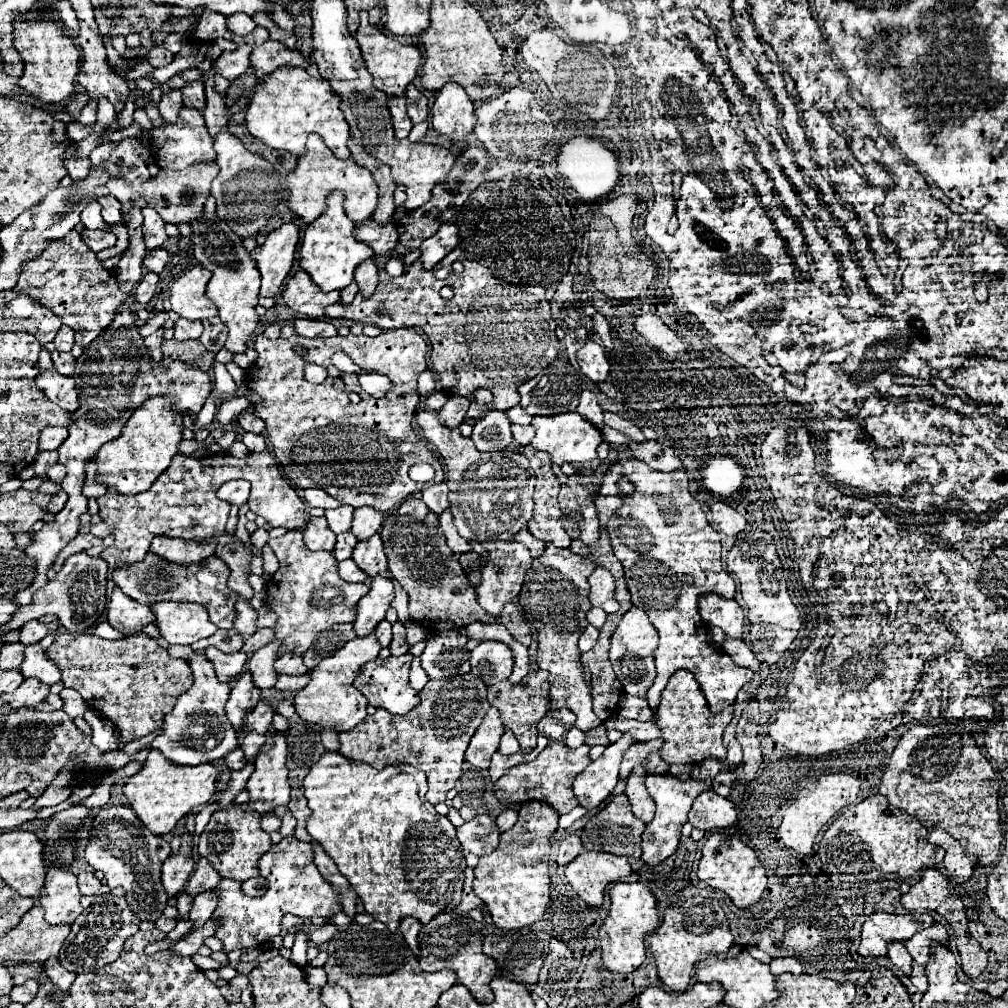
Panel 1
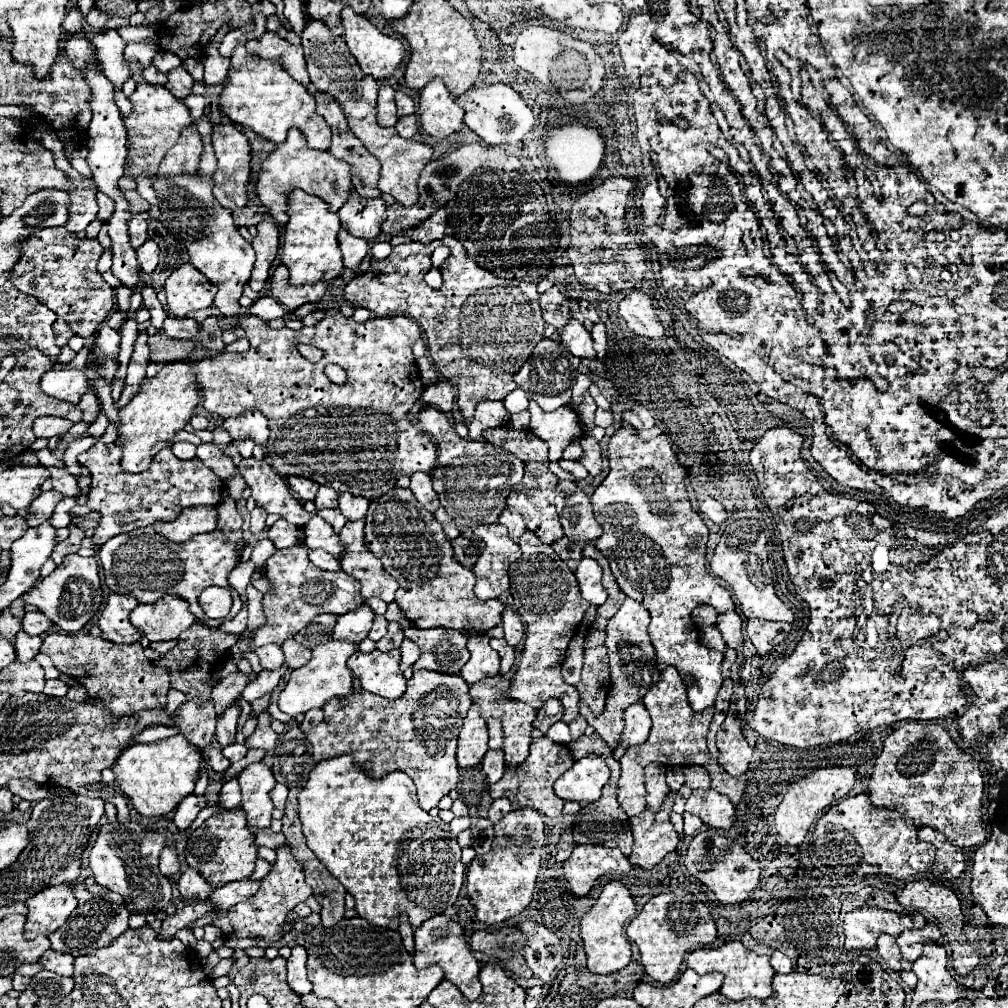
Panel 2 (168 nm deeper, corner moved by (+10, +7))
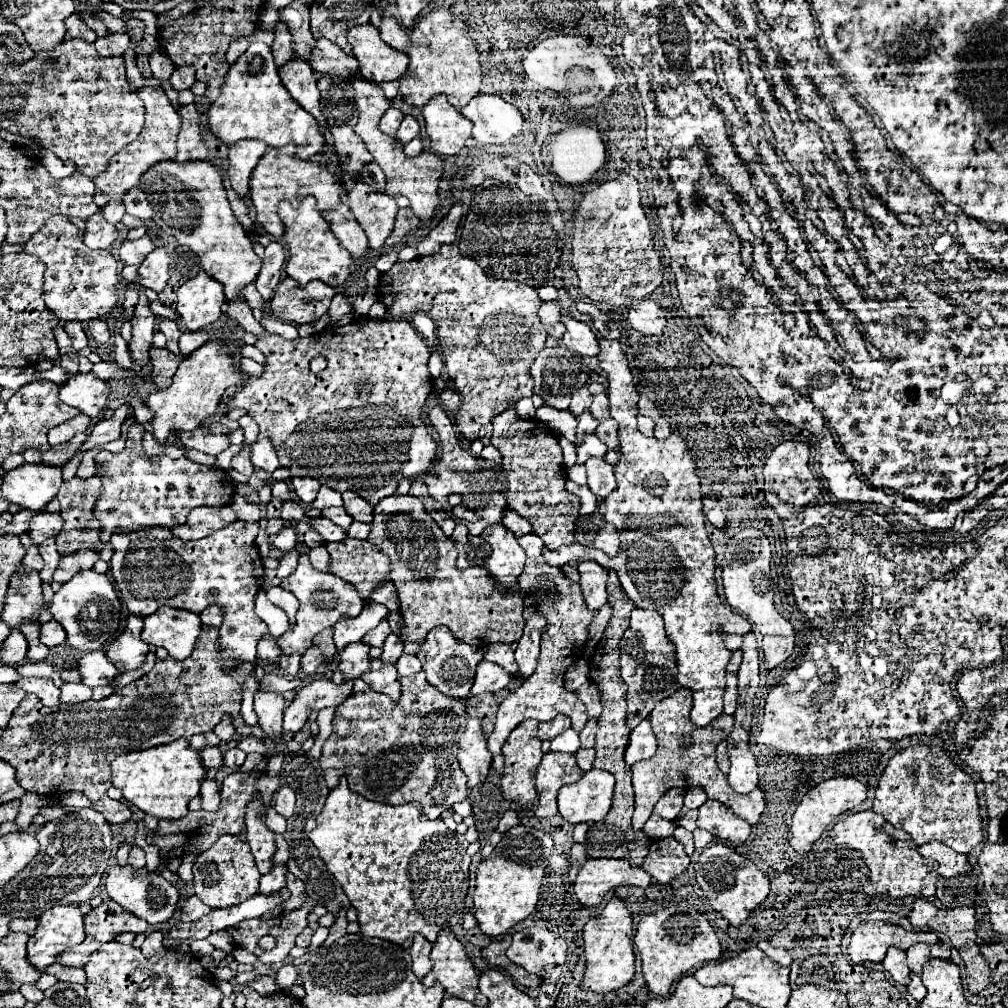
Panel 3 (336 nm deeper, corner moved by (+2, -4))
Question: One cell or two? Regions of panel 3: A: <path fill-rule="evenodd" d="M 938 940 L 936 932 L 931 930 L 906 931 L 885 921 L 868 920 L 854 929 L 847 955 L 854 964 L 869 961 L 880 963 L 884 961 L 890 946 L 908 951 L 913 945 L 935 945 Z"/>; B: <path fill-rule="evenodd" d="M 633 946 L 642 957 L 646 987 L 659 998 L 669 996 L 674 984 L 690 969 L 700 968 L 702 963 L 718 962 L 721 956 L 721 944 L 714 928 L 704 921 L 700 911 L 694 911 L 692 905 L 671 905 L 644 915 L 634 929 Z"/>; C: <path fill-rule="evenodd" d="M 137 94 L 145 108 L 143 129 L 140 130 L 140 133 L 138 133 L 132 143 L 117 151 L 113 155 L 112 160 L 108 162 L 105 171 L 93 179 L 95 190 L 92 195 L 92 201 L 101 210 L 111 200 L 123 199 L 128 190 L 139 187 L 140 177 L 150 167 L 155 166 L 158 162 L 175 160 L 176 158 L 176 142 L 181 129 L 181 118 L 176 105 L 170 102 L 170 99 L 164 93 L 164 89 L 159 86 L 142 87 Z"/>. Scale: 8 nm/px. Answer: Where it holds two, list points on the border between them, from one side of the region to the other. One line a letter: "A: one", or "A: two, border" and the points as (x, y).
A: one
B: one
C: one

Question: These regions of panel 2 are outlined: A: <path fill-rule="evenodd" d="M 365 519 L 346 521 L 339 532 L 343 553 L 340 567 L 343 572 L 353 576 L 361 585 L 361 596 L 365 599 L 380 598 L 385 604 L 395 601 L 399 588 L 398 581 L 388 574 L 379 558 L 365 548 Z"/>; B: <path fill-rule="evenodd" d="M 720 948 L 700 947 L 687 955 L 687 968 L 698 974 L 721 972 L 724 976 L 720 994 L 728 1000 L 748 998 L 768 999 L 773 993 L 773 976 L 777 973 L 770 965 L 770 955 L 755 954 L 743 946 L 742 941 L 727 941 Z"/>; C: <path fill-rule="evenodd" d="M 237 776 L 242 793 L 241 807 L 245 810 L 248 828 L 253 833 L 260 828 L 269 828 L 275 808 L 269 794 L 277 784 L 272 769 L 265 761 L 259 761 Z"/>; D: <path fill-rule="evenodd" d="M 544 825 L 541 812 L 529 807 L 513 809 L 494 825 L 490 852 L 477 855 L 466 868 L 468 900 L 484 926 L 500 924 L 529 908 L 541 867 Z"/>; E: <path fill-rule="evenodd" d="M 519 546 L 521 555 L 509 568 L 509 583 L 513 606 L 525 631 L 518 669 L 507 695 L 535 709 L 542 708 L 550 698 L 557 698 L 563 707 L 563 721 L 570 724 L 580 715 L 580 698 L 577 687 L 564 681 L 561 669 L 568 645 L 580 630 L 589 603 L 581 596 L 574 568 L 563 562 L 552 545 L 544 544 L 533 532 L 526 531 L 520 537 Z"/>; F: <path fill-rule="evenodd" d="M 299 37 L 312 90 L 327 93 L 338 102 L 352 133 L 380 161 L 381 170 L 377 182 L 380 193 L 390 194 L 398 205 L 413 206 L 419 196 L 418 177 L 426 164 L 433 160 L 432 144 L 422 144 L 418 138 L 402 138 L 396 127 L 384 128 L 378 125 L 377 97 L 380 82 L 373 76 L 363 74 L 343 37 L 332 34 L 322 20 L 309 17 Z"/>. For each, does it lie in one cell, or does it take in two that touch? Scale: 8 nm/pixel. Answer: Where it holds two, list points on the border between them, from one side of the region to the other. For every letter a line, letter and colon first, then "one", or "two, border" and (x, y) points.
A: one
B: one
C: one
D: one
E: one
F: one

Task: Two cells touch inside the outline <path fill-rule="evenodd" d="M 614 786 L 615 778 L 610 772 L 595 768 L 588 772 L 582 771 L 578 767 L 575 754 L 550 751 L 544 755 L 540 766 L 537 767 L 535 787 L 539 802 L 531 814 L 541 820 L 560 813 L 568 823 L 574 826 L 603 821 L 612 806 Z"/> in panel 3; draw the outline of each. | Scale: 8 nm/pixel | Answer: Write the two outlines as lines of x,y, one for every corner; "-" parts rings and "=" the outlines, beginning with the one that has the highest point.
568,752
546,753
537,767
535,787
539,802
531,814
539,820
548,819
557,815
557,795
560,788
567,784
574,784
584,776
576,762
576,756
=
592,768
578,782
560,788
558,812
574,826
603,821
612,806
614,786
610,772

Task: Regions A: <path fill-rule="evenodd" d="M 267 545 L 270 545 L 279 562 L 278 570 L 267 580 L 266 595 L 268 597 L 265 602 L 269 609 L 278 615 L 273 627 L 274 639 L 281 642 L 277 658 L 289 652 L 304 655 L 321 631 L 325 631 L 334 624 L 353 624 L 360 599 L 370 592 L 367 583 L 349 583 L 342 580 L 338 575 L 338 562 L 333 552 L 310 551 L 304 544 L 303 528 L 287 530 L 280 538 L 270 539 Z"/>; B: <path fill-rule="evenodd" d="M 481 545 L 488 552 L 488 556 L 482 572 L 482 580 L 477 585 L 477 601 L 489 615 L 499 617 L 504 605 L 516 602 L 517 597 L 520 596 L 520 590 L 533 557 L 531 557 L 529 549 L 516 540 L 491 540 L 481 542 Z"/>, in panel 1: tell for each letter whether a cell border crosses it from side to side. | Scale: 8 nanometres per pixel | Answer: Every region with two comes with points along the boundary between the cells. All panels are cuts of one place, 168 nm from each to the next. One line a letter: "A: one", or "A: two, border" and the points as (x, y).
A: one
B: one

